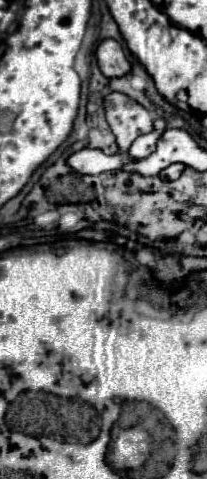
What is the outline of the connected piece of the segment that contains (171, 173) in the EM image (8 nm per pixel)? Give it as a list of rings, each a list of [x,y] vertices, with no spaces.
[[[174,163],[173,165],[170,165],[169,167],[161,171],[159,177],[163,180],[174,181],[180,177],[184,169],[185,169],[184,164]]]

